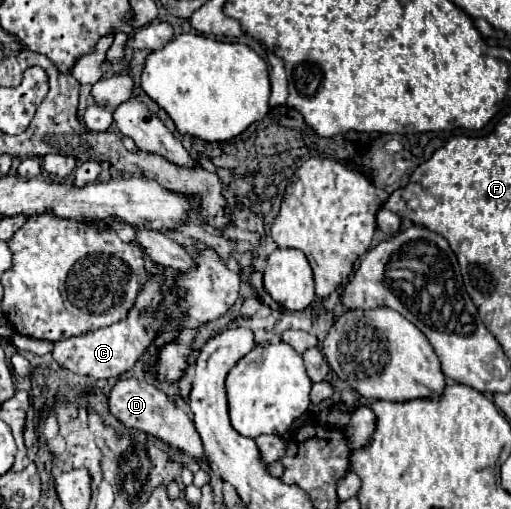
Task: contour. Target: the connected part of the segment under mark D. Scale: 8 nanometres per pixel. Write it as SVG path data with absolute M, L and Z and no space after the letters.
M126 377L120 379L108 397L110 403L110 411L116 419L120 419L128 429L140 429L160 441L164 441L168 447L178 449L194 459L202 459L204 457L204 449L202 449L202 441L194 429L192 419L188 417L186 411L182 411L180 407L176 407L176 403L162 393L156 385L144 381L144 379L136 379L136 377Z

